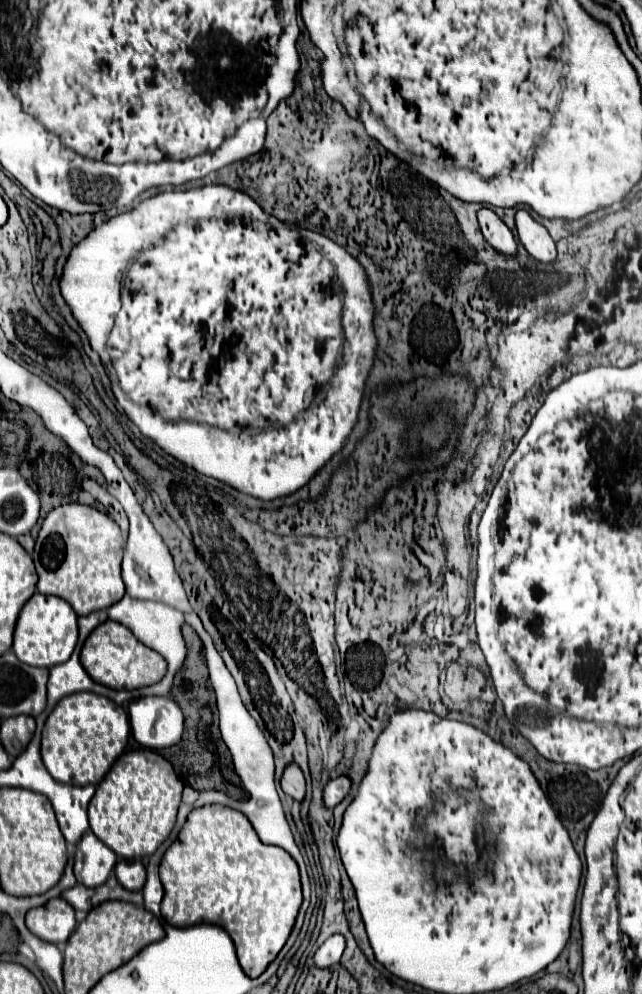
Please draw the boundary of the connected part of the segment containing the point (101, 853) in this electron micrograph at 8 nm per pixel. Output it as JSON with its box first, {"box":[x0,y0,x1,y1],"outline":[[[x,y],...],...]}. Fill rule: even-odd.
{"box":[73,830,115,888],"outline":[[[87,830],[77,842],[73,874],[79,884],[95,888],[107,880],[115,862],[115,852],[101,844],[101,840],[97,840],[97,836],[93,836],[91,830]]]}

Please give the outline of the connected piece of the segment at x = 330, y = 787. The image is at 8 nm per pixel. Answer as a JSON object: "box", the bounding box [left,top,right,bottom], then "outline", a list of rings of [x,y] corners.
{"box":[323,776,351,808],"outline":[[[339,776],[339,778],[333,778],[327,786],[325,786],[325,790],[323,790],[323,804],[325,804],[325,808],[335,808],[343,798],[345,798],[345,794],[349,792],[349,788],[351,788],[351,782],[349,782],[349,778],[345,778],[345,776]]]}

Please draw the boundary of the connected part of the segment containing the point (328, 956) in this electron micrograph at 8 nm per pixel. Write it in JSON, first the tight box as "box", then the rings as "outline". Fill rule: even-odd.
{"box":[313,934,345,968],"outline":[[[333,934],[333,936],[327,938],[327,940],[323,942],[323,946],[315,952],[313,964],[315,964],[317,968],[329,968],[329,966],[333,966],[333,964],[339,962],[343,950],[345,950],[345,938],[343,938],[341,934]]]}

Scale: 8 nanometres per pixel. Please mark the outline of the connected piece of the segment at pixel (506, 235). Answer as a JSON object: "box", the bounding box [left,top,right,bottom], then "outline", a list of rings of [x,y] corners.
{"box":[477,206,517,254],"outline":[[[483,206],[477,212],[477,218],[479,218],[479,226],[481,226],[485,240],[493,248],[497,248],[497,252],[501,252],[501,254],[515,254],[517,252],[517,244],[515,244],[511,230],[503,224],[503,220],[491,208]]]}

